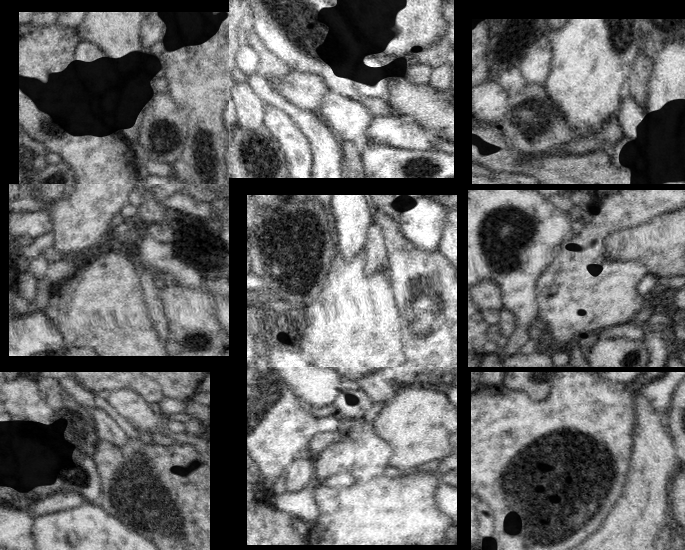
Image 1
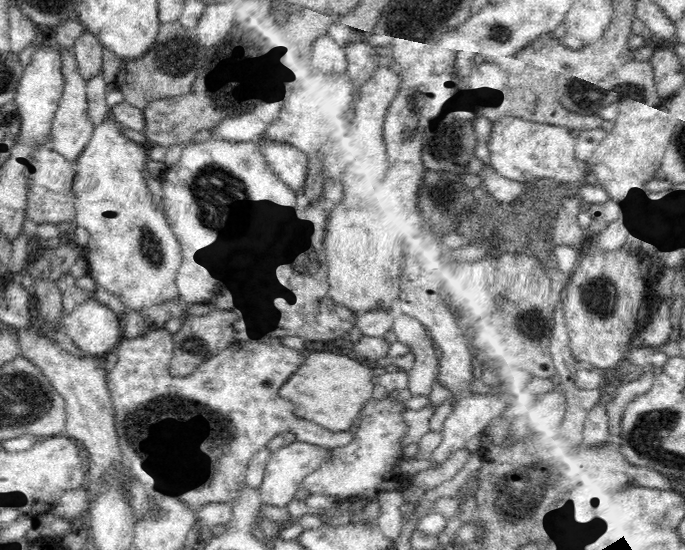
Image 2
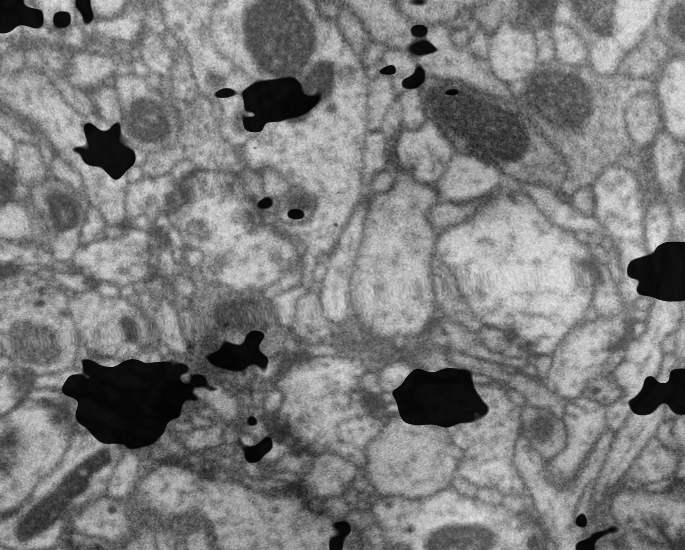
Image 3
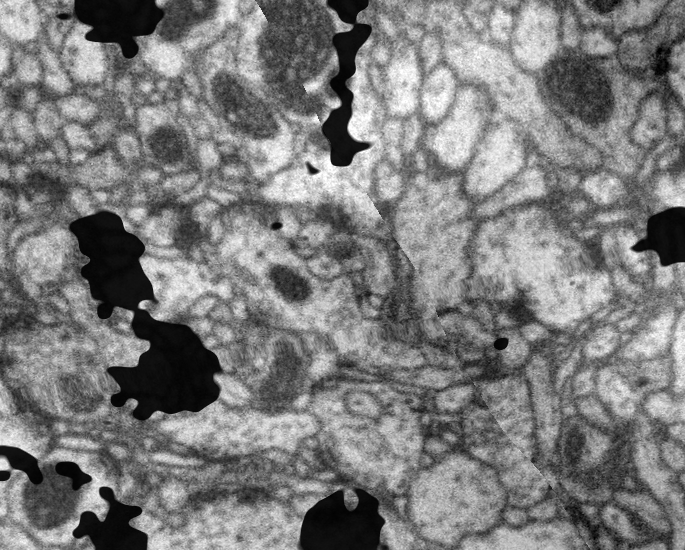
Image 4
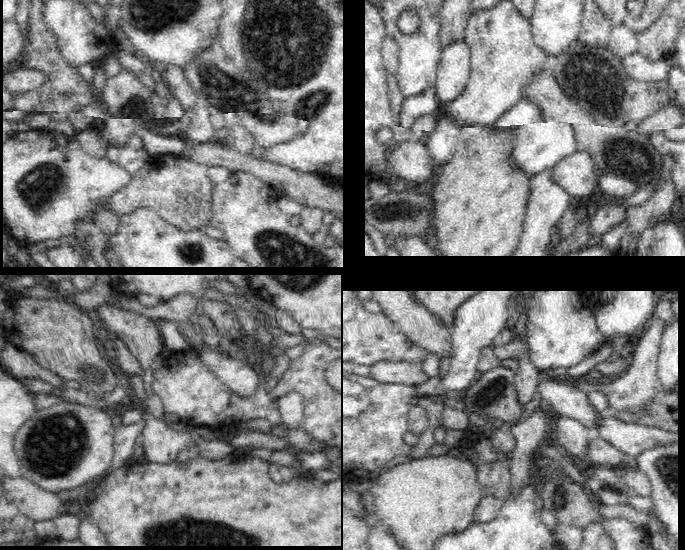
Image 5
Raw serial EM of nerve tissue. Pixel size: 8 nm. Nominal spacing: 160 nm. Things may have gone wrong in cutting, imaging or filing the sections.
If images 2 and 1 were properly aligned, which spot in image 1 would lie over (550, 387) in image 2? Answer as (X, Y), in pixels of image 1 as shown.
(155, 415)

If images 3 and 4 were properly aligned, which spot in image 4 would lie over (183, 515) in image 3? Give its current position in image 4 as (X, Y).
(234, 547)

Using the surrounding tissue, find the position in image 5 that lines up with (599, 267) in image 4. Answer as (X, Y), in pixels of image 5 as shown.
(592, 303)

